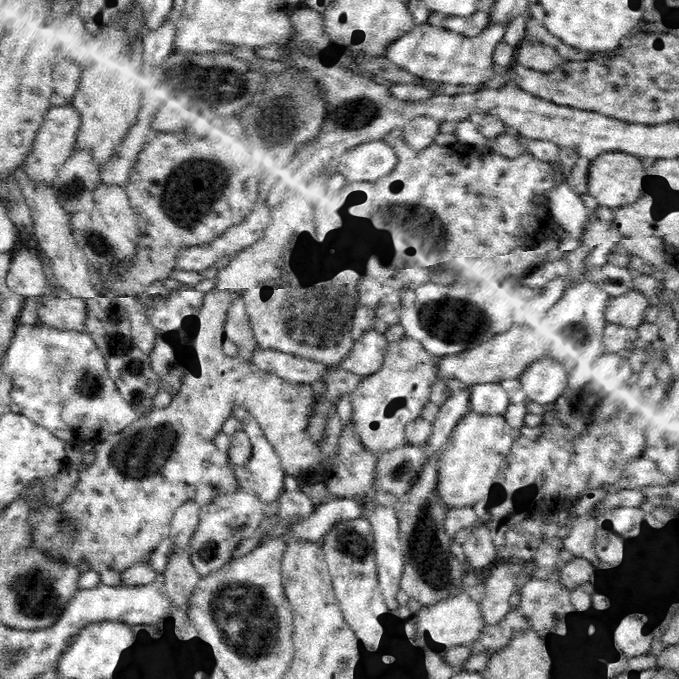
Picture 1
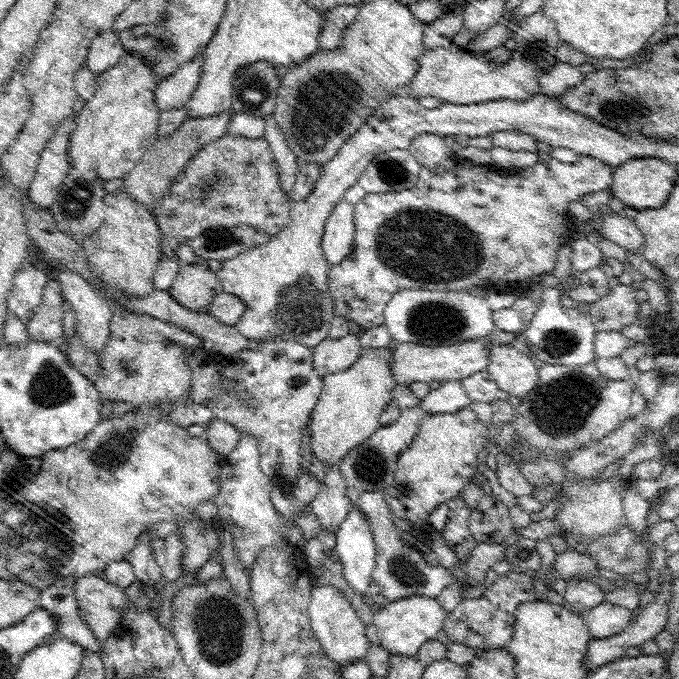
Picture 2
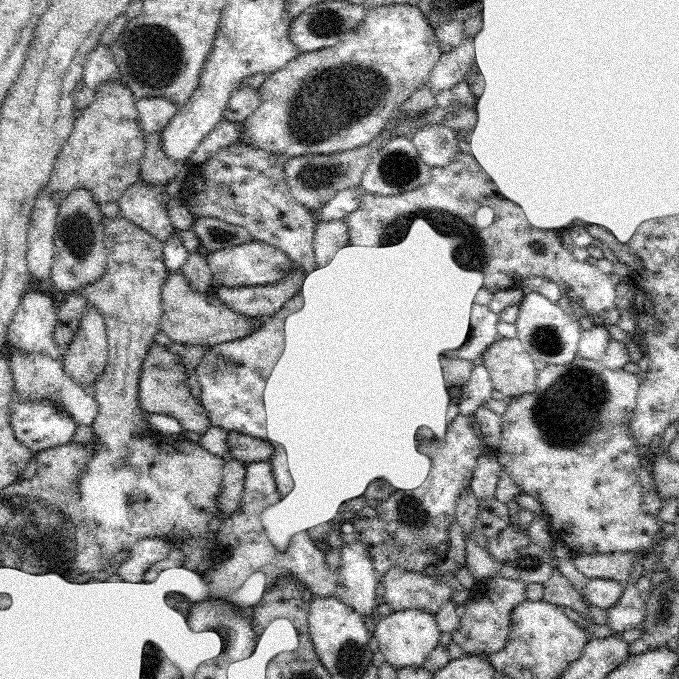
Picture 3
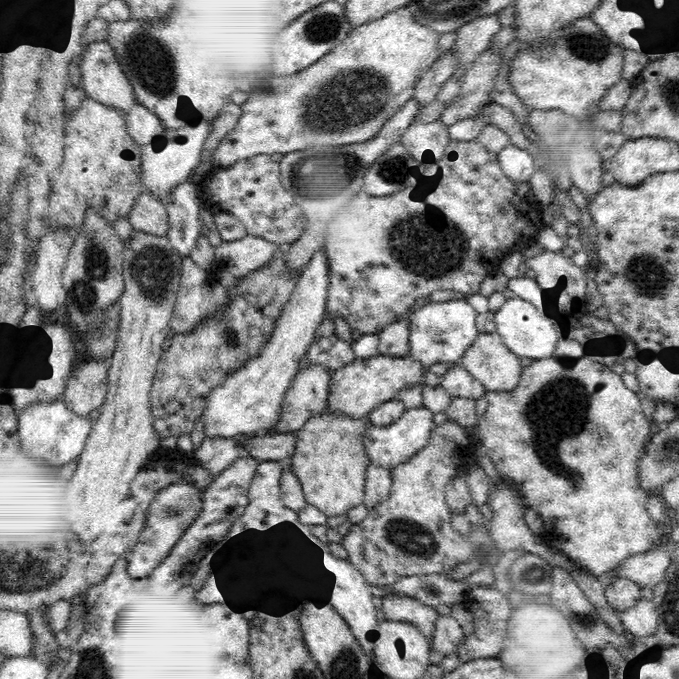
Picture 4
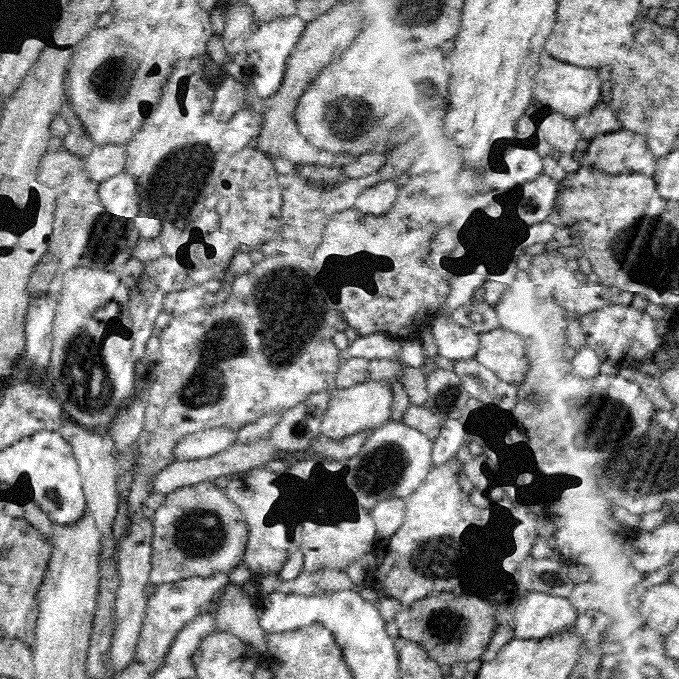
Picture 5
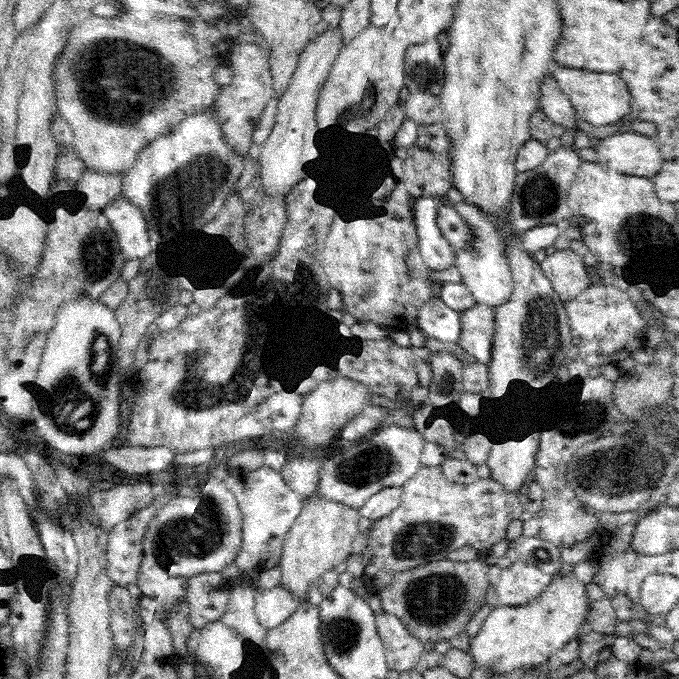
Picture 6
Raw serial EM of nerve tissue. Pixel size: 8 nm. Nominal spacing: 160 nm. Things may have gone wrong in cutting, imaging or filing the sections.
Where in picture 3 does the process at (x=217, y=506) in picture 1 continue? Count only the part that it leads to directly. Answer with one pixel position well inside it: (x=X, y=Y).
(x=144, y=554)

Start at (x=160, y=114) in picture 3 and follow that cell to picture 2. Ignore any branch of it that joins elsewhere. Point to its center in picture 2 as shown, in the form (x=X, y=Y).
(x=174, y=93)

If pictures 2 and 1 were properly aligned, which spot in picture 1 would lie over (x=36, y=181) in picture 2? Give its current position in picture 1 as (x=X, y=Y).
(x=29, y=191)

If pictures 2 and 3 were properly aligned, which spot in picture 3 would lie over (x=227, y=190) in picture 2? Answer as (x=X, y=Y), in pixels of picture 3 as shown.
(x=220, y=190)

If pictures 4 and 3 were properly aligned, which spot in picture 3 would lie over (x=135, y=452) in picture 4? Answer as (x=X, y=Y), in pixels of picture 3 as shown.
(x=132, y=442)

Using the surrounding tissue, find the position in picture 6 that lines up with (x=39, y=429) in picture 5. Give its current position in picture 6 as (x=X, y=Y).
(x=19, y=446)

